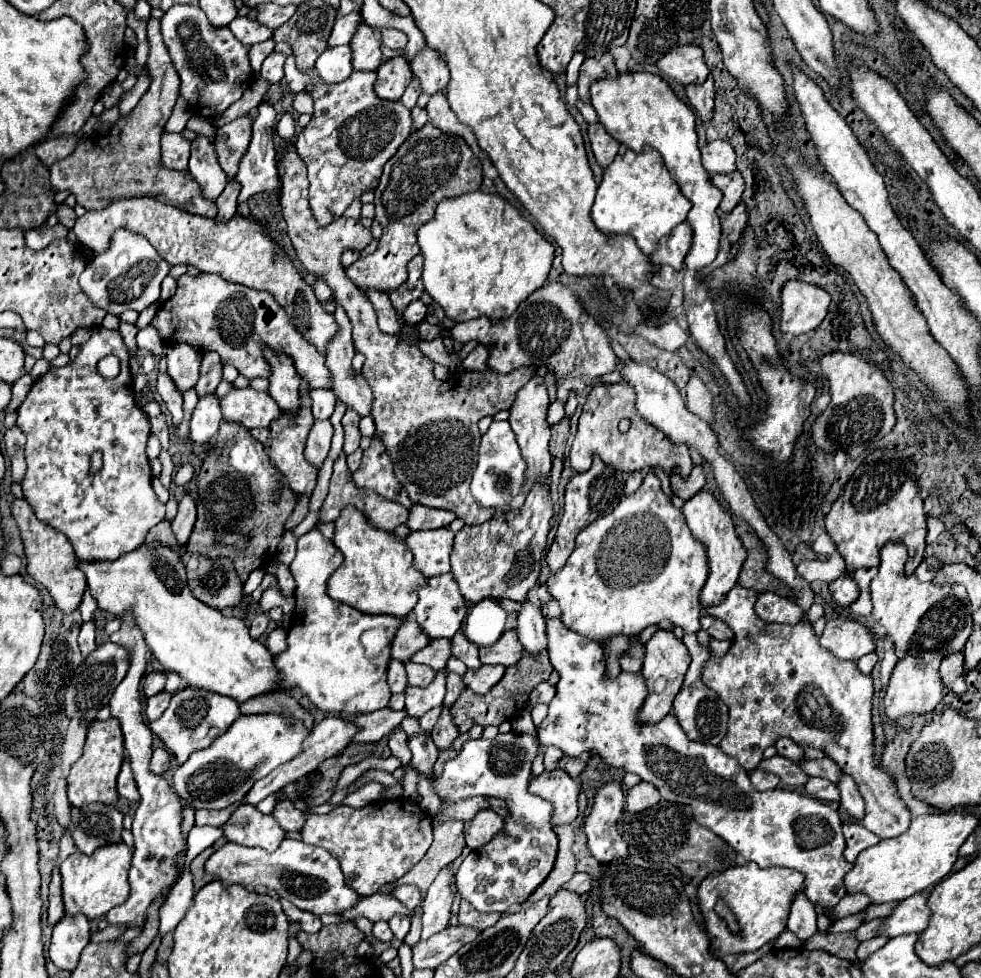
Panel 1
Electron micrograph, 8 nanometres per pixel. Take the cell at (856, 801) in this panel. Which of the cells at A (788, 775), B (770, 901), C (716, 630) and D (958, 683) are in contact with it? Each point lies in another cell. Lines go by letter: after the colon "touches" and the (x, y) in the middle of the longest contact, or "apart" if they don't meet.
A: apart
B: apart
C: apart
D: apart

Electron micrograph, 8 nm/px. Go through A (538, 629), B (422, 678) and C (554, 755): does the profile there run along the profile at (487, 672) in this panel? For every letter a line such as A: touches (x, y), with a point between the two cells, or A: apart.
A: apart
B: apart
C: apart

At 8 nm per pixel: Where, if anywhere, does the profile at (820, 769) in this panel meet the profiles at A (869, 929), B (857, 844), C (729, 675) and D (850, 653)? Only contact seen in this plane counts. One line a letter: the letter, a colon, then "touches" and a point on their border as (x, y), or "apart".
A: apart
B: apart
C: touches (835, 762)
D: apart

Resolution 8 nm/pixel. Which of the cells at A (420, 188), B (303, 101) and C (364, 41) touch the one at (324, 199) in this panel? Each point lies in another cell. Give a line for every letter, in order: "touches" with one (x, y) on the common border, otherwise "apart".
A: touches (390, 158)
B: touches (310, 97)
C: touches (364, 70)

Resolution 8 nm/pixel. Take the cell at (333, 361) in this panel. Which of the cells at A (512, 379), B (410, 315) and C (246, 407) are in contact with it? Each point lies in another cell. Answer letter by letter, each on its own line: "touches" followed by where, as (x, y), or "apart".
A: touches (349, 322)
B: apart
C: apart

